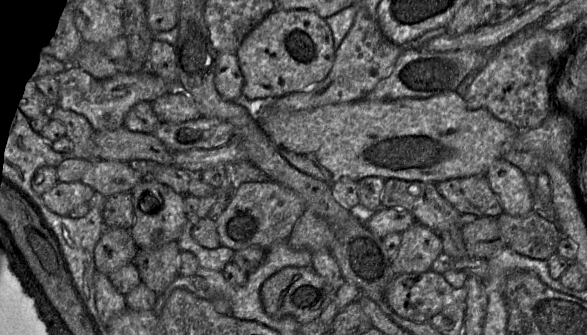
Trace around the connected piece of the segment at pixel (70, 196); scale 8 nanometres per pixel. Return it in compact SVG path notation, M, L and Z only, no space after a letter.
M81 180L60 182L42 194L44 202L56 213L69 215L73 207L91 200L95 190Z

